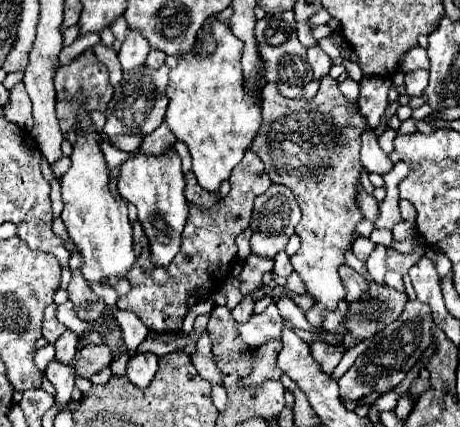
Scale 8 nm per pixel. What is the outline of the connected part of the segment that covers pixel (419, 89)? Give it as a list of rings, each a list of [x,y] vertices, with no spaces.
[[[414,70],[406,72],[404,76],[404,88],[408,96],[420,96],[428,84],[428,72],[426,70]]]

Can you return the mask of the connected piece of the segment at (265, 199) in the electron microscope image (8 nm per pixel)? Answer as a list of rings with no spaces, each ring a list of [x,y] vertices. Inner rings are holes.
[[[272,184],[264,194],[260,194],[254,200],[254,212],[250,220],[252,252],[258,256],[276,256],[280,250],[286,248],[288,238],[294,234],[298,222],[300,222],[300,208],[292,190],[282,184]]]

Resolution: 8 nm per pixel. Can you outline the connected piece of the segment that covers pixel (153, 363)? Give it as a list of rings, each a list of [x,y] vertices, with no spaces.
[[[144,352],[144,354],[134,354],[130,358],[126,374],[138,388],[148,388],[148,384],[156,374],[156,368],[158,368],[158,356],[152,352]]]

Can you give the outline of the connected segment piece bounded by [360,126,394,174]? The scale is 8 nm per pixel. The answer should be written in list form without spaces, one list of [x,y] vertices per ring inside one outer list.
[[[368,126],[368,130],[362,136],[362,150],[360,150],[360,162],[368,172],[376,172],[376,174],[384,174],[390,172],[390,168],[394,166],[388,156],[380,150],[378,140],[374,130]]]

